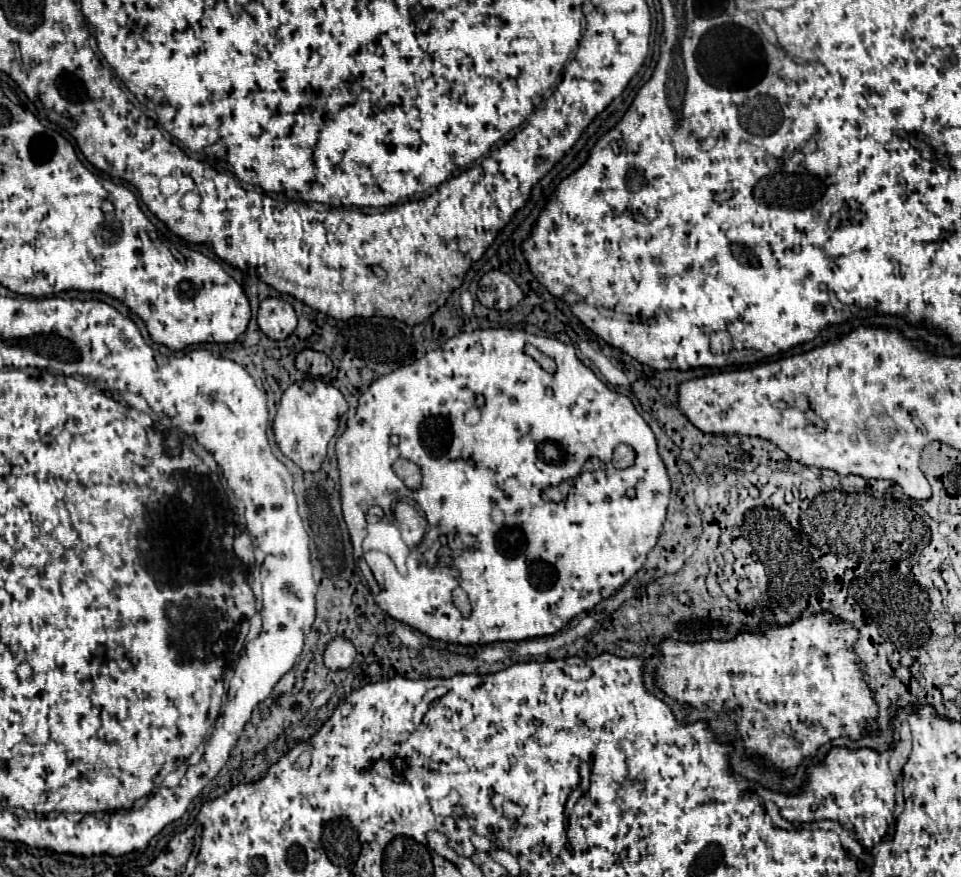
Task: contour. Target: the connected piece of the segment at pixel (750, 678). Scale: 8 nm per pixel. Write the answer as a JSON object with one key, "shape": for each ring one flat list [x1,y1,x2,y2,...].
{"shape":[[807,610,799,620,795,620,795,624,783,626,773,634,743,634,729,642,707,640,707,644,679,644,667,640,663,642,663,648,659,648,663,660,657,672,657,684,667,696,695,708,733,706,739,734,749,742,749,752,765,754,765,760,771,766,793,774,797,764,807,754,815,754,821,744,839,736,859,740,865,728,877,728,877,702,855,662,855,636,855,626,833,620,827,612,811,614]]}

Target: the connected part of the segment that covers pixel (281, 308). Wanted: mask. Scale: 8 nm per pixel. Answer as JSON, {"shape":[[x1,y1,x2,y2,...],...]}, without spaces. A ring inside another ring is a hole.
{"shape":[[265,298,259,306,257,324,271,340,285,340,295,330,297,316,289,302,281,298]]}

